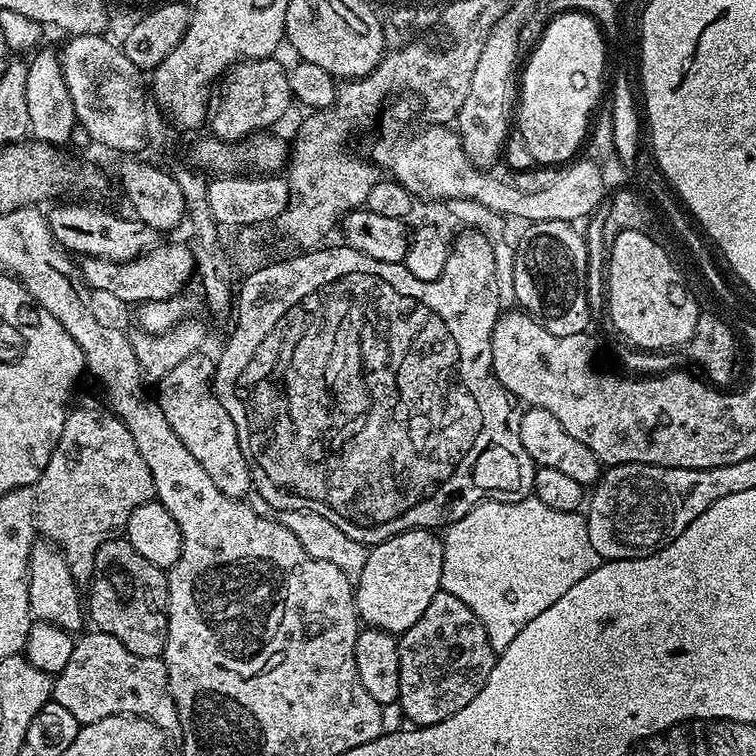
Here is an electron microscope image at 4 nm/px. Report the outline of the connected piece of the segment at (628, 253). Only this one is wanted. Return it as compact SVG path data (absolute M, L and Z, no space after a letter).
M626 230L610 241L612 253L608 256L608 316L619 335L641 350L680 350L692 341L698 313L692 309L692 300L684 296L684 288L676 284L676 271L668 268L668 260L657 243L638 230Z

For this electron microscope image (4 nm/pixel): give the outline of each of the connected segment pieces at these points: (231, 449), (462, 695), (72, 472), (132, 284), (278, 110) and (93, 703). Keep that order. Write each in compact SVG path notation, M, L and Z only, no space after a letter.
M195 355L179 362L174 370L170 370L158 382L158 399L162 414L166 414L166 422L170 422L170 430L182 438L182 446L198 458L198 466L210 474L214 486L235 500L247 497L253 491L250 466L242 454L242 446L238 446L238 434L234 430L234 422L230 422L230 414L222 410L222 402L218 402L214 391L214 364L207 355Z
M443 590L434 594L422 618L398 636L398 694L405 721L425 728L454 718L458 710L478 698L490 670L494 670L497 655L490 646L486 626L478 622L478 614L462 598Z
M73 407L62 426L60 441L34 485L37 533L60 549L78 582L91 581L96 551L127 529L130 514L156 495L150 466L142 462L134 438L107 407Z
M164 242L144 252L136 260L103 260L97 256L85 256L79 261L78 270L84 276L93 293L105 292L124 304L139 306L154 300L170 300L181 295L180 292L194 276L194 265L191 250L187 243Z
M276 58L242 60L233 64L224 73L219 88L220 101L217 104L215 101L214 111L210 116L210 128L212 124L211 135L215 139L225 142L237 142L243 136L252 138L271 129L268 127L278 123L287 114L288 107L293 107L294 104L288 68L280 65Z
M99 630L91 631L85 631L75 641L73 654L67 659L66 666L55 673L52 682L54 703L66 706L66 710L70 710L70 714L74 714L82 726L111 716L137 716L154 722L154 726L162 729L169 741L182 741L178 706L174 706L174 698L170 694L163 659L130 654L130 650L126 650L118 638Z

